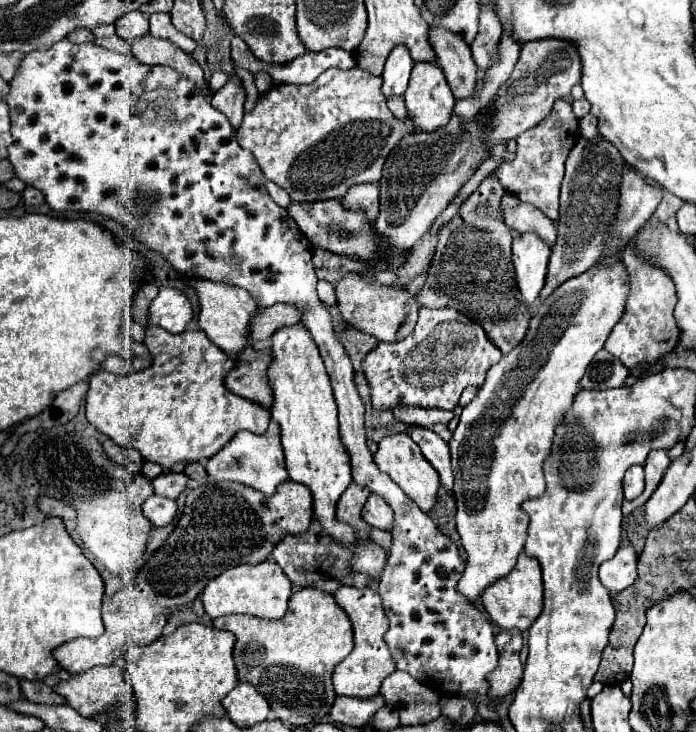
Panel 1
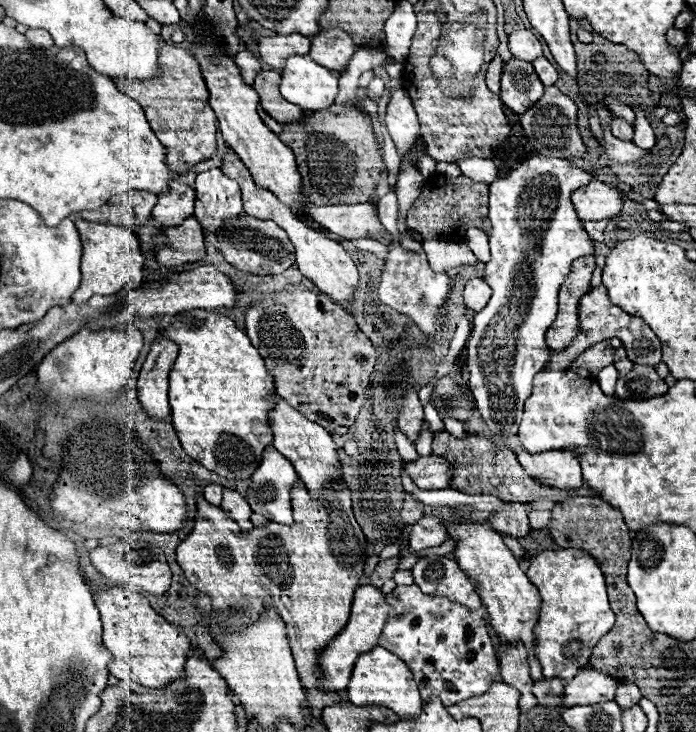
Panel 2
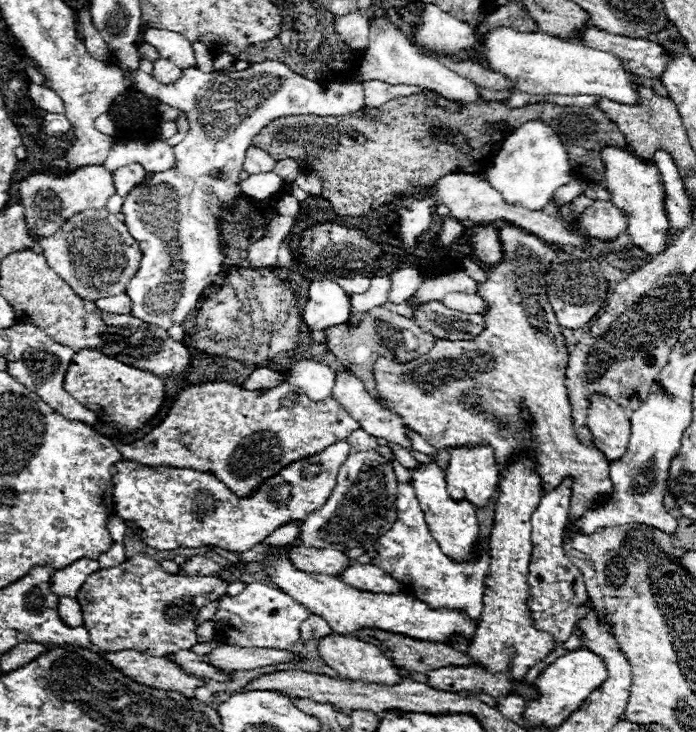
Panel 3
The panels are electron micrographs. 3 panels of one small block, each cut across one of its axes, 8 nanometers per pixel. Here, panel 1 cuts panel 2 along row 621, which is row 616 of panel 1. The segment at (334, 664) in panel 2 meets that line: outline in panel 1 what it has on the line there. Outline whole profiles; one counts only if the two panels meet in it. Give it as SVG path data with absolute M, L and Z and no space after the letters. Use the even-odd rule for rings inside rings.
M344 586L334 592L334 598L348 614L352 628L354 628L354 650L336 666L334 670L334 692L338 696L352 696L352 698L372 698L378 694L378 688L386 676L396 670L394 658L384 642L384 632L388 630L388 620L382 608L382 600L378 592L370 586L366 588L352 588Z

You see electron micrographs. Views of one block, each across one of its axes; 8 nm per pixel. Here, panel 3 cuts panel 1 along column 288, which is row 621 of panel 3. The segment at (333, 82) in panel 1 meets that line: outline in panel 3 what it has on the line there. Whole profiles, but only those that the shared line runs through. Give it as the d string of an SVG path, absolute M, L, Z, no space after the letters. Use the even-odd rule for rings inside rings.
M132 556L120 566L100 568L88 576L76 594L84 612L84 628L100 652L138 650L168 656L196 644L196 608L226 594L228 584L218 576L168 574L148 556Z

